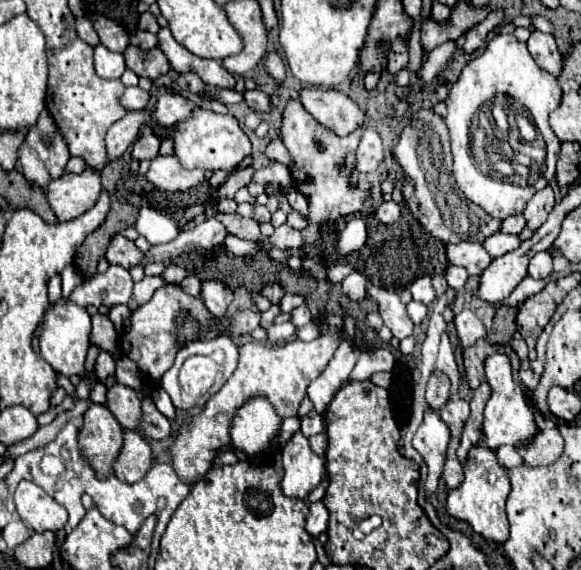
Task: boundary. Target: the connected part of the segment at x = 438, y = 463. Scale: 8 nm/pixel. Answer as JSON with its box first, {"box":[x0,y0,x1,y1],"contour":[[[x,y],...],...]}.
{"box":[412,409,450,495],"contour":[[[428,409],[424,413],[424,421],[412,441],[414,449],[424,457],[426,465],[428,465],[428,479],[426,479],[426,493],[432,495],[434,489],[438,487],[438,479],[442,475],[444,469],[444,453],[448,447],[448,439],[450,439],[450,431],[448,425],[440,419],[440,415],[432,409]]]}

